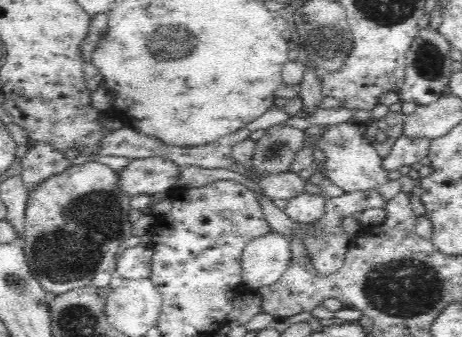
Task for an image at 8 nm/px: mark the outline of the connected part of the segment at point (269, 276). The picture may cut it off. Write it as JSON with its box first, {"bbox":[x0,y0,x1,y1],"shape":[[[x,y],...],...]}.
{"bbox":[242,231,292,289],"shape":[[[270,231],[253,238],[242,251],[242,286],[259,289],[270,286],[285,273],[292,262],[288,237]]]}

